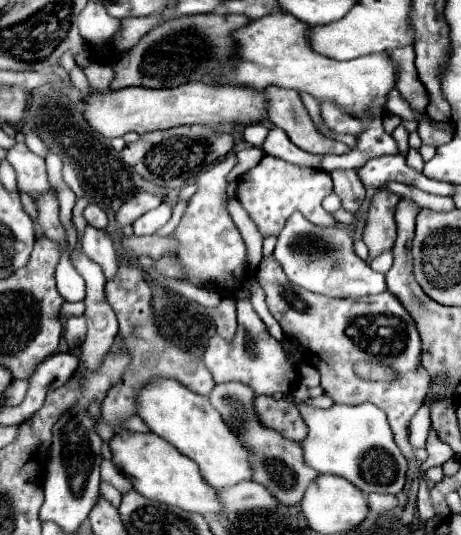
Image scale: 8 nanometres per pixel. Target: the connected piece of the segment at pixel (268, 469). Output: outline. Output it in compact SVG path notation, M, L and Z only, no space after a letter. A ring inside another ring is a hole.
M242 382L216 384L214 390L210 392L212 406L224 416L226 424L240 436L240 440L244 440L244 446L252 452L252 470L254 470L252 480L272 490L272 494L280 500L280 504L296 506L300 504L306 488L318 478L318 472L306 466L300 444L286 440L278 432L260 424L260 420L256 418L252 400L254 400L254 392Z

